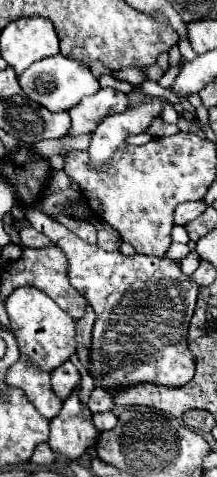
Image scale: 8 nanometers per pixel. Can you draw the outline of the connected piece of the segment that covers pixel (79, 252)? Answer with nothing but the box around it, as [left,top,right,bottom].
[26,209,198,387]

